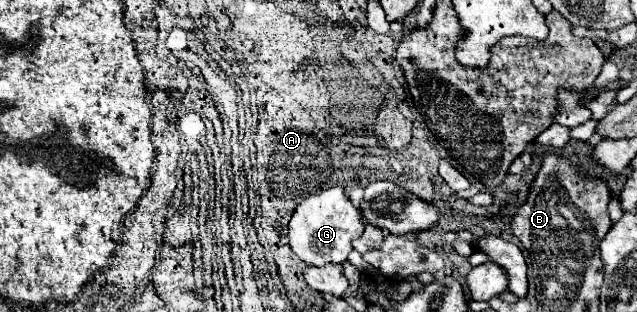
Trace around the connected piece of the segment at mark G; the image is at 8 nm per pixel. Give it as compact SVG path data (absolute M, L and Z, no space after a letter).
M340 185L326 189L322 193L306 197L288 223L288 239L292 251L306 263L314 267L322 267L326 263L344 263L348 253L352 251L352 241L358 239L364 231L362 213L352 205L350 199L344 197L344 189Z

